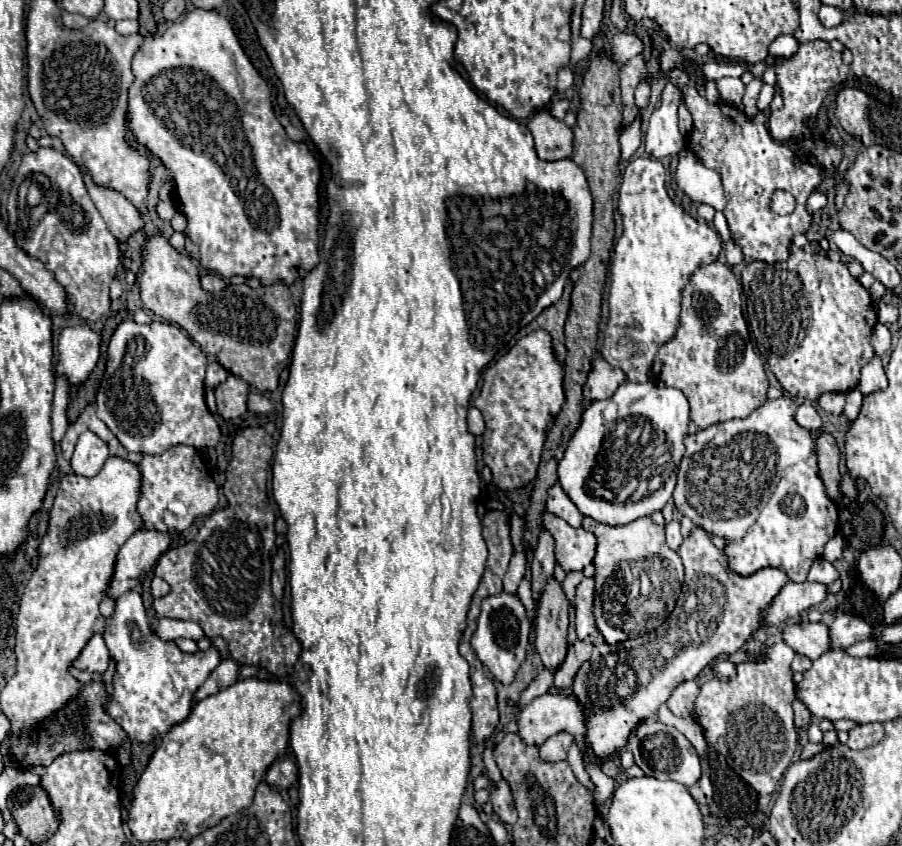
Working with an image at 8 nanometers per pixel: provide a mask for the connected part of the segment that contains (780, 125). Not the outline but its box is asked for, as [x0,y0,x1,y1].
[768,40,850,190]

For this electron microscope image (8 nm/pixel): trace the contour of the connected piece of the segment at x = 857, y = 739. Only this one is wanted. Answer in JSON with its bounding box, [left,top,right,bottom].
[848,724,884,750]

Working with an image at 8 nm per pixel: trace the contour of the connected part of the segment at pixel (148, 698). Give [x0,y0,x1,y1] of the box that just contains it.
[104,592,222,744]

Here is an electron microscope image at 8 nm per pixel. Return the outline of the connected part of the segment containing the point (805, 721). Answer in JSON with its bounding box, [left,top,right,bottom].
[794,700,812,728]

